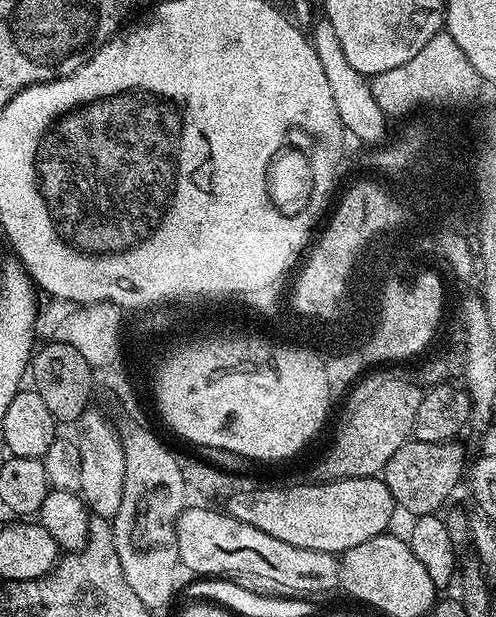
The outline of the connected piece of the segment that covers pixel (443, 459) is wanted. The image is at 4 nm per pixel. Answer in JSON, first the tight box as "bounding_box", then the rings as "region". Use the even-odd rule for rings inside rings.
{"bounding_box":[383,440,467,516],"region":[[[410,440],[403,444],[403,448],[399,448],[399,452],[395,452],[395,456],[391,456],[391,460],[387,460],[383,471],[383,480],[391,492],[394,503],[400,509],[402,506],[409,513],[409,516],[420,516],[440,511],[442,509],[440,506],[444,504],[445,497],[460,482],[462,485],[466,474],[467,461],[465,462],[465,446],[461,443],[461,440],[450,440],[447,442],[419,442]]]}

